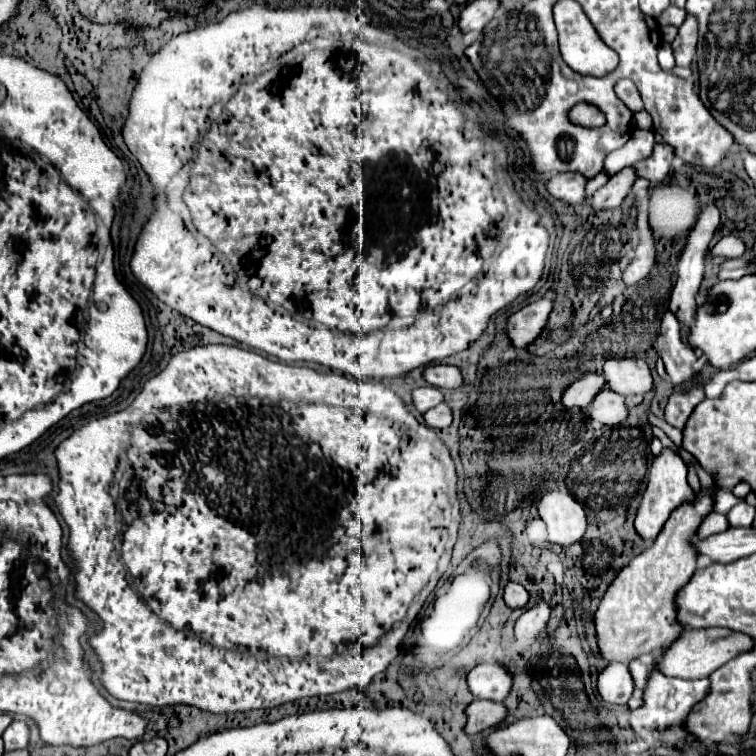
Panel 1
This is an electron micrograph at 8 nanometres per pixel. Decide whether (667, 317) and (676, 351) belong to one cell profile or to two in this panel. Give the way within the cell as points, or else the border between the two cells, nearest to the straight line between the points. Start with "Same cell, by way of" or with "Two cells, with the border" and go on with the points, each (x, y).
Same cell, by way of (673, 333)

